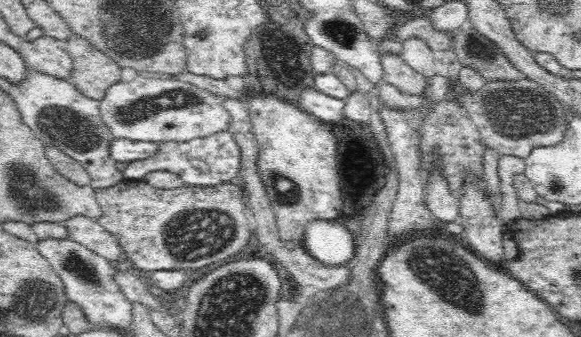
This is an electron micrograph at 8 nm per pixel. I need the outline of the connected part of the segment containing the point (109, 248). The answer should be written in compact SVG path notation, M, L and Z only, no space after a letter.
M73 215L65 219L63 224L67 227L71 239L103 255L107 260L117 263L117 260L124 258L117 237L103 228L98 220Z

